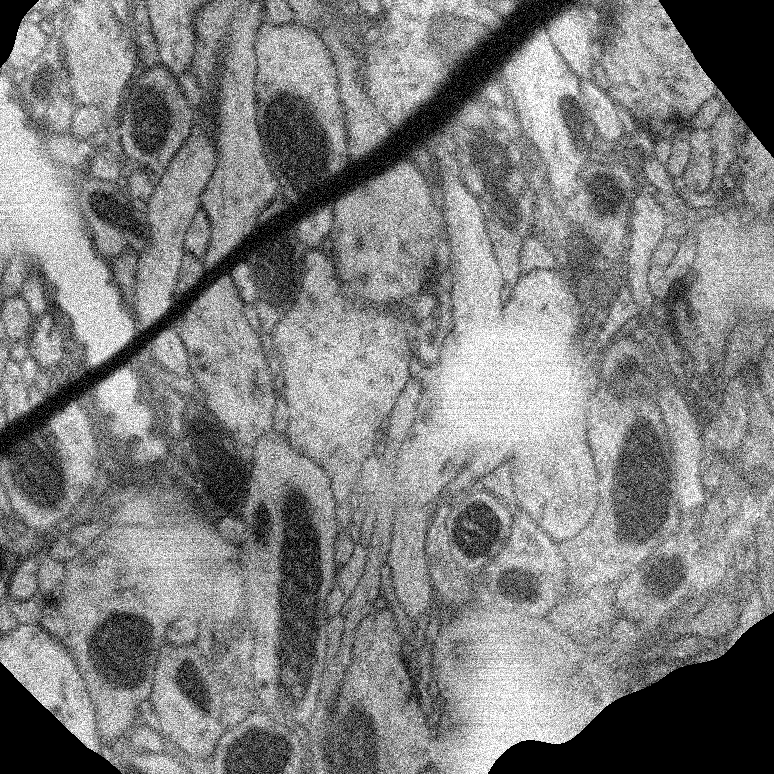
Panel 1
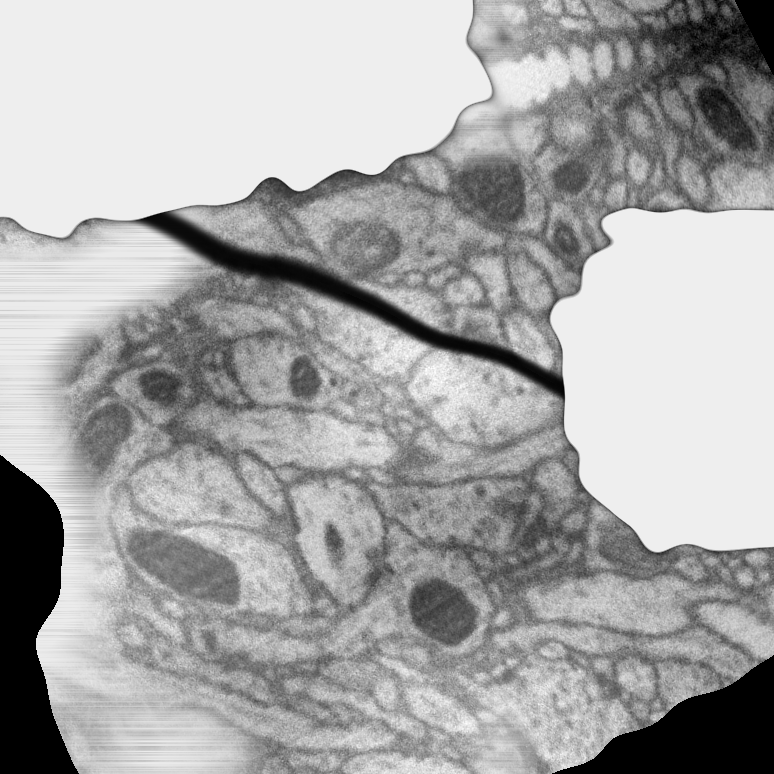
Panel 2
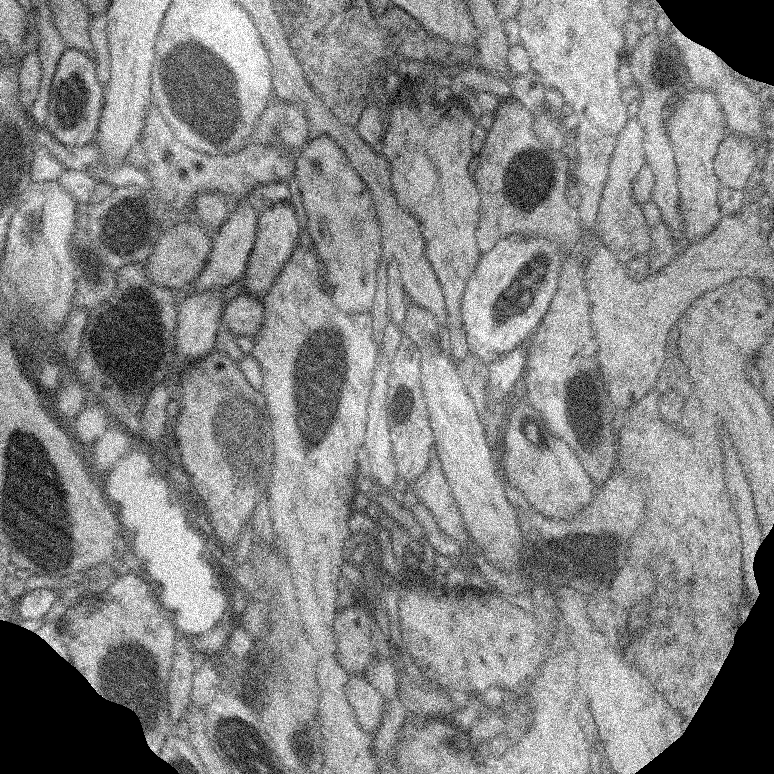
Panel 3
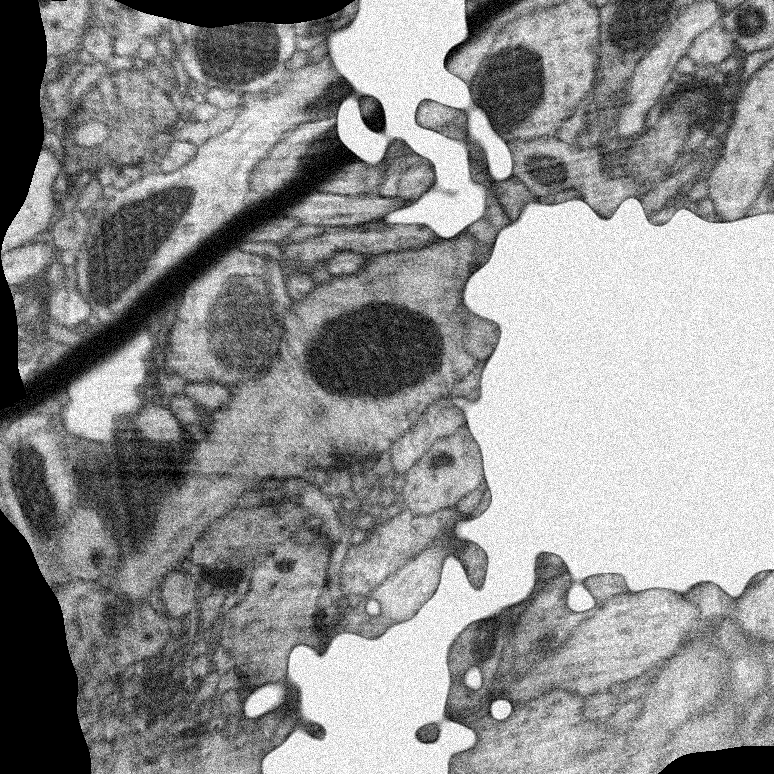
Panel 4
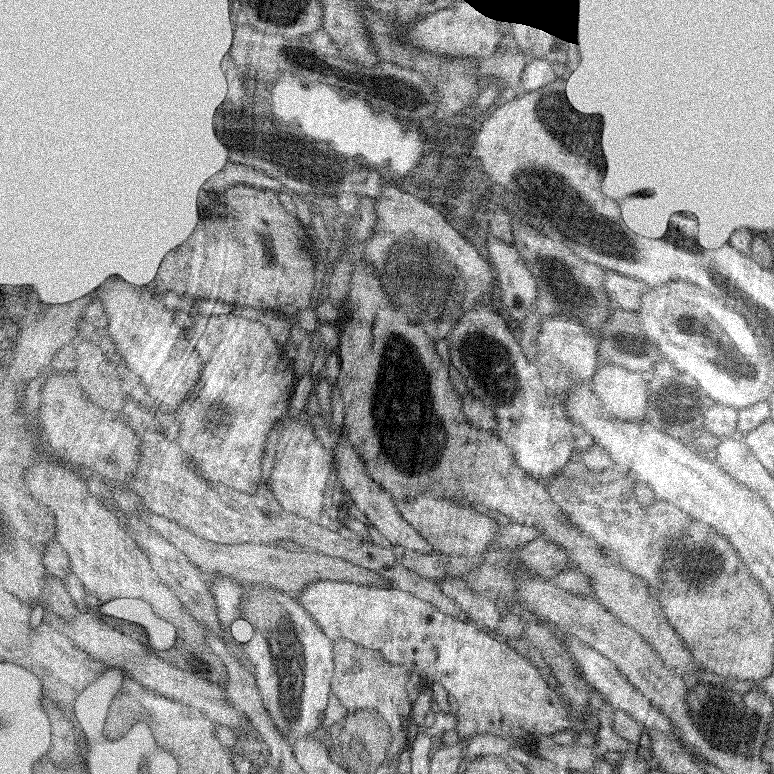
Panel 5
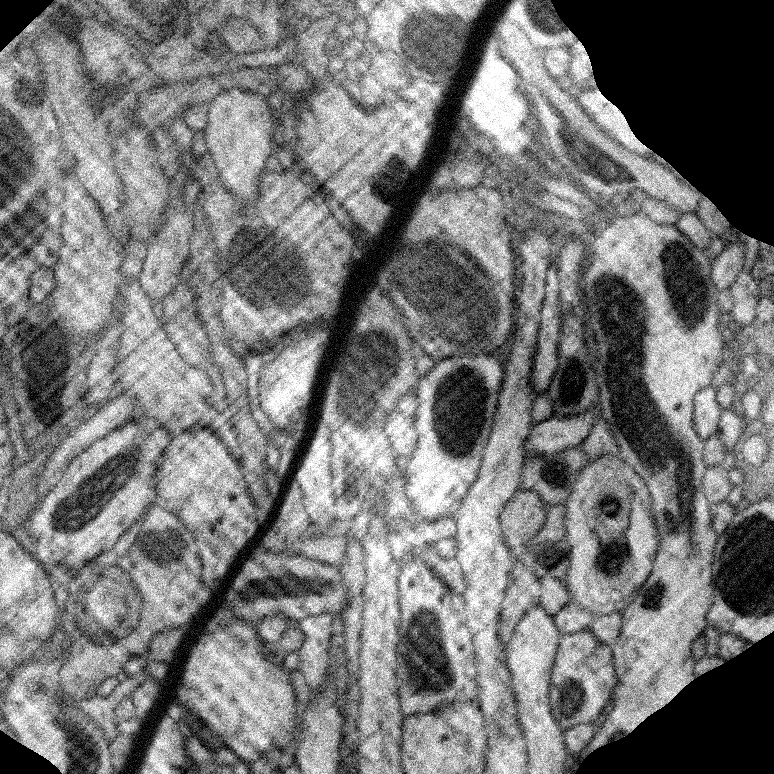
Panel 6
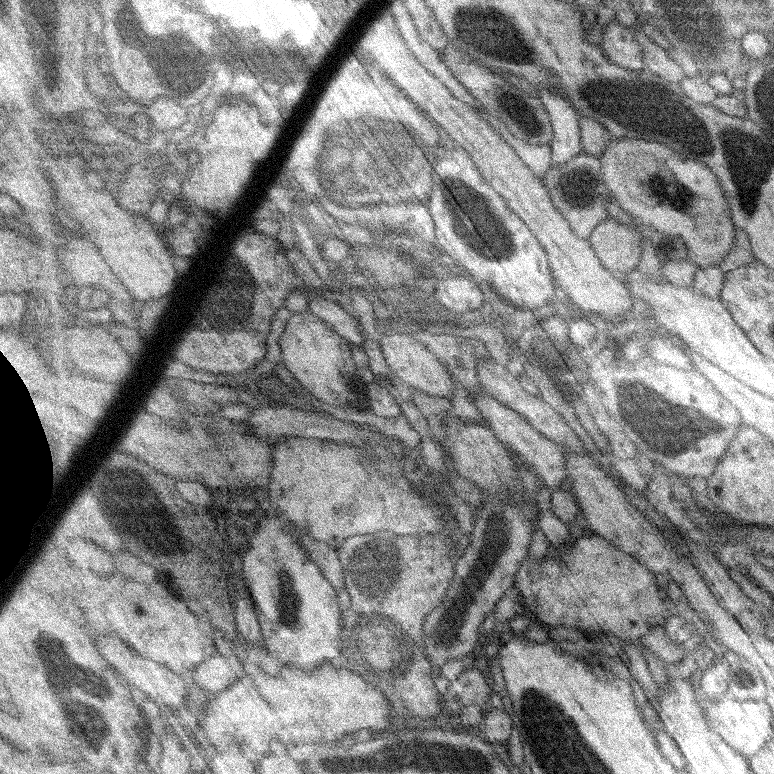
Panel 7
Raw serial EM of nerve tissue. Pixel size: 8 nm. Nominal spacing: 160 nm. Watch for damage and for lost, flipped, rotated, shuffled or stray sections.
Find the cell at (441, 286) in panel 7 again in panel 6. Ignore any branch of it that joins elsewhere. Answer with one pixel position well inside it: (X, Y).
(399, 430)

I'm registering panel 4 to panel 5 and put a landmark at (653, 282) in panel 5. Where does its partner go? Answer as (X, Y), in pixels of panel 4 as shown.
(253, 194)

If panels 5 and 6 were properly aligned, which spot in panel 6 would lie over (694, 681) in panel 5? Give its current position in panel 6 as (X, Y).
(379, 768)

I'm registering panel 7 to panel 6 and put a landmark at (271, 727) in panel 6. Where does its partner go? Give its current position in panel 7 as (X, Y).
(613, 582)

